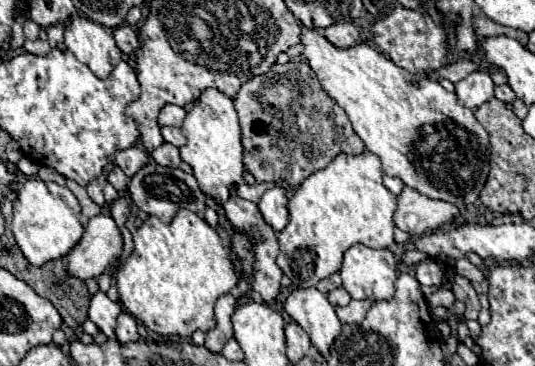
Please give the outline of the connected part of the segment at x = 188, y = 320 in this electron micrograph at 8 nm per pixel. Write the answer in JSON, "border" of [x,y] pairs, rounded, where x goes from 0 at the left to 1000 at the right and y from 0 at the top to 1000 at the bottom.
{"border":[[[333,574],[318,612],[299,607],[292,590],[277,590],[269,612],[250,634],[250,683],[217,754],[217,787],[228,836],[250,869],[265,874],[277,902],[295,907],[299,918],[351,923],[363,913],[363,902],[389,907],[404,885],[400,825],[434,781],[441,781],[441,749],[426,689],[419,683],[411,639],[355,574]]]}

